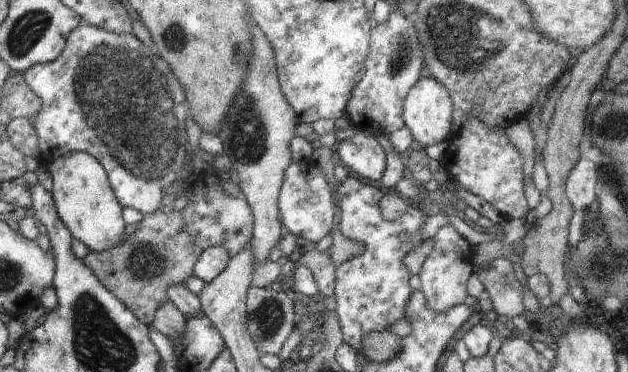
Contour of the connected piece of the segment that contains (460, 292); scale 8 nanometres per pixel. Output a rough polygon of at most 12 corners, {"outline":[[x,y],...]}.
{"outline":[[439,229],[418,274],[430,309],[465,302],[475,248]]}

